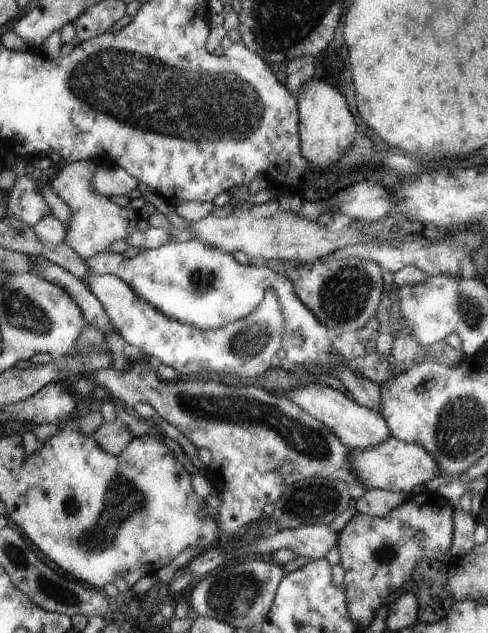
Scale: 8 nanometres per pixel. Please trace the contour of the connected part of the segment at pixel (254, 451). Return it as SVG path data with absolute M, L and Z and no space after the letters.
M147 353L144 360L134 362L129 369L118 371L114 368L102 368L93 375L96 386L111 393L112 398L120 401L124 409L130 411L140 401L148 403L198 450L203 447L212 453L210 467L226 481L230 479L234 483L234 493L228 491L226 495L219 495L222 503L215 509L224 541L235 538L236 531L244 525L248 527L259 523L262 507L280 499L282 492L296 480L328 478L343 481L347 485L349 496L354 500L366 491L349 469L349 449L325 425L286 398L270 394L254 383L233 384L225 380L199 377L184 381L180 377L176 381L167 382L160 379Z

